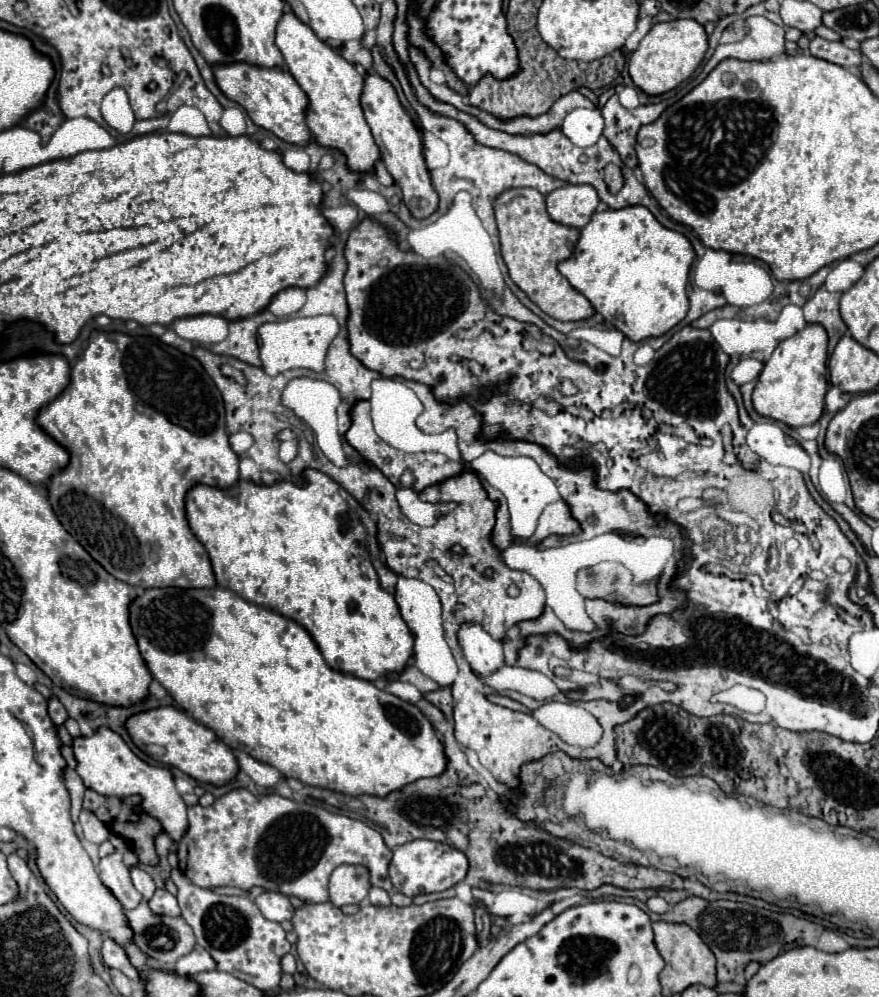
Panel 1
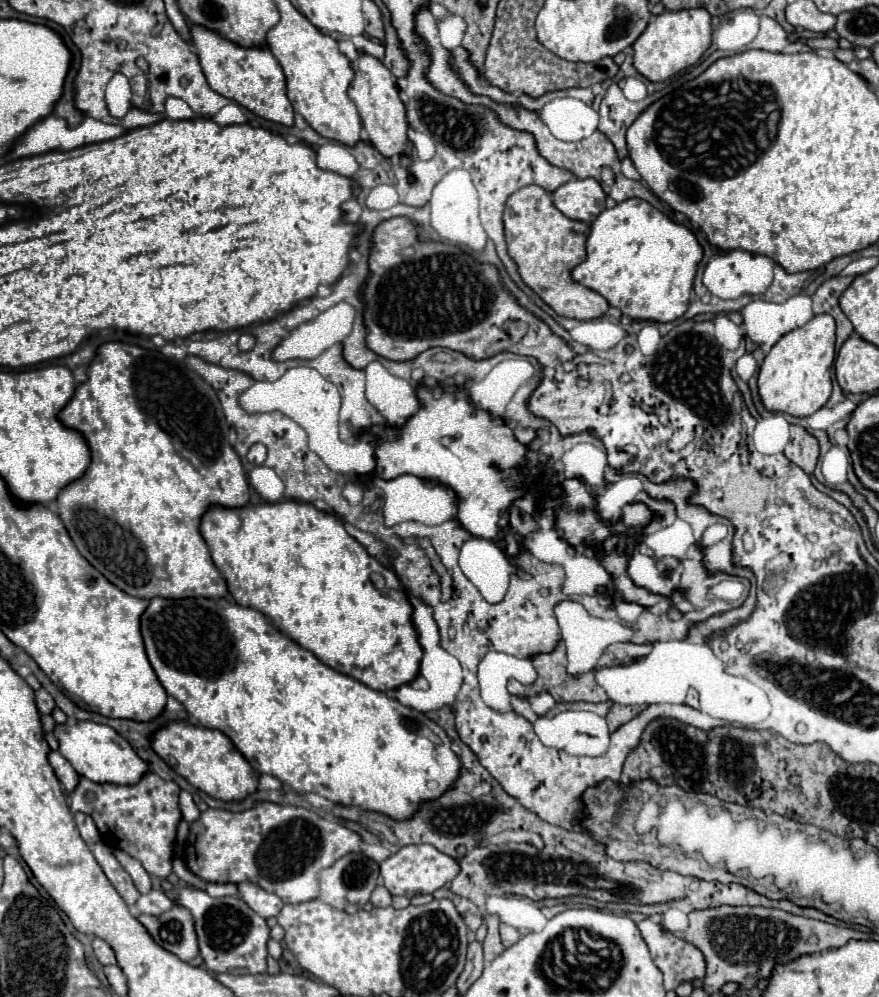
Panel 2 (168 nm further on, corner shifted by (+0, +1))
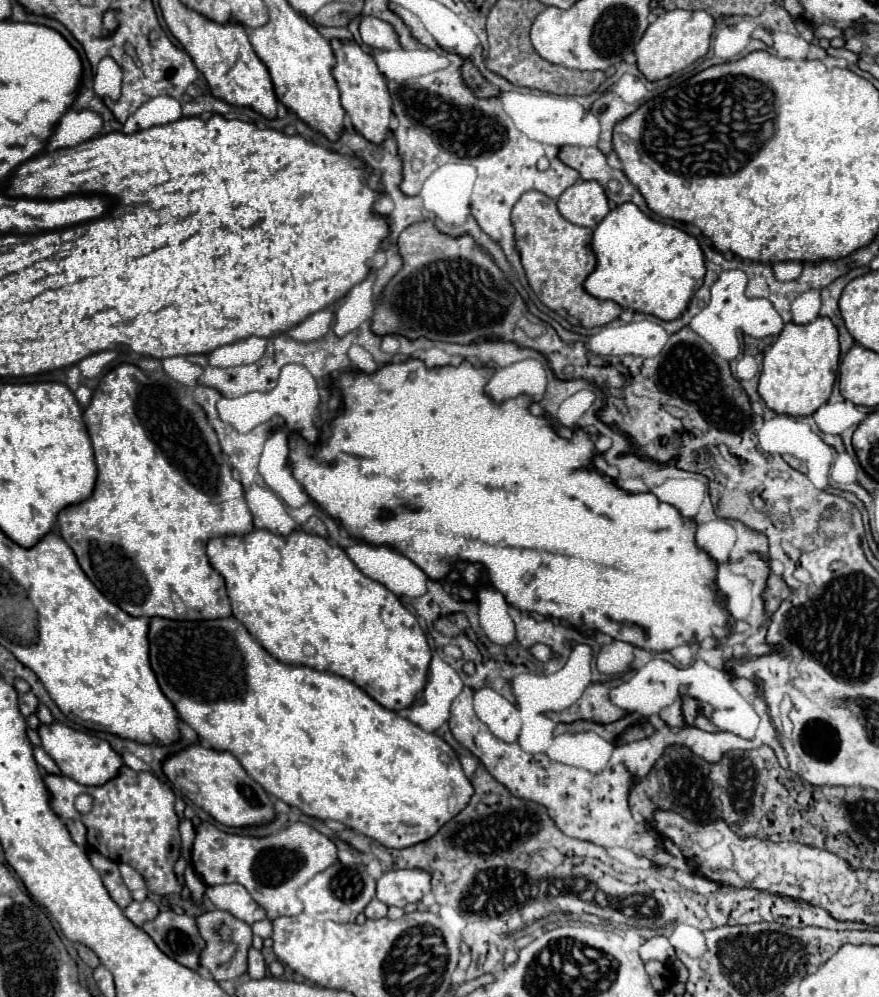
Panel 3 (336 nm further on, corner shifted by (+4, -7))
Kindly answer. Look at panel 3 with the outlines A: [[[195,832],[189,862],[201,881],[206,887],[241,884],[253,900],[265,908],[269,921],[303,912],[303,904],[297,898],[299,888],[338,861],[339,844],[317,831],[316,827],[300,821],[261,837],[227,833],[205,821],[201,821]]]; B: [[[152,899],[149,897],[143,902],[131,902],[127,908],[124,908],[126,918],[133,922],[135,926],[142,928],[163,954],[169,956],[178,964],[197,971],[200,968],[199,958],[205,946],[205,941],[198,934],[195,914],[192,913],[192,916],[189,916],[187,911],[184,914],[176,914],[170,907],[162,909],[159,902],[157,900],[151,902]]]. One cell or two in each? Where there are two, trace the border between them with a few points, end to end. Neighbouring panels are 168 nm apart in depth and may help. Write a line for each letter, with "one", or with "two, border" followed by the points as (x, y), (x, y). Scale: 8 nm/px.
A: one
B: two, border (162, 909), (153, 919), (144, 921), (139, 926)

